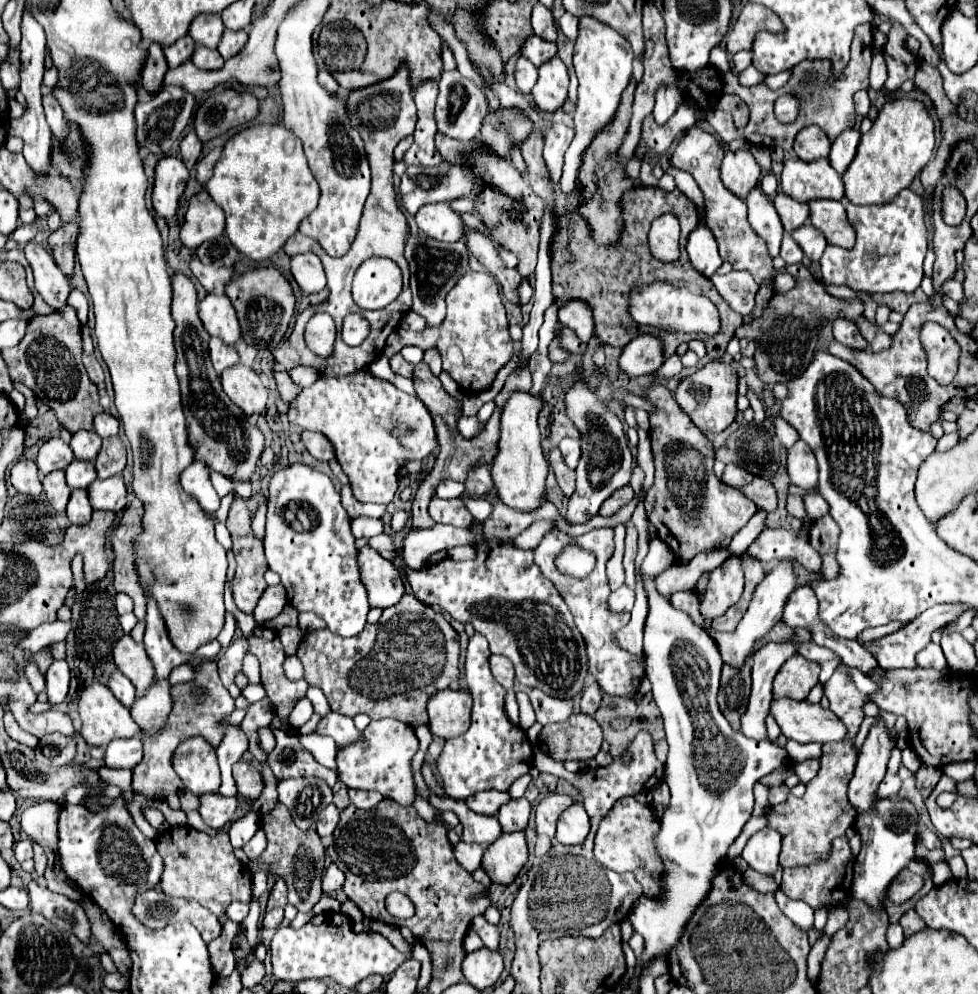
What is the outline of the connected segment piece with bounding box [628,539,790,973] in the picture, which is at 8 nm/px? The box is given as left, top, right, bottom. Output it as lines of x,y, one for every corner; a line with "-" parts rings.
652,539
650,551
642,563
644,585
646,585
648,603
650,603
650,613
648,613
646,629
644,629
644,657
646,657
646,675
652,683
654,701
664,717
666,741
670,745
664,779
670,787
672,799
670,799
670,805
666,807
666,813
660,823
660,831
656,835
656,845
666,865
666,873
662,879
662,887
664,887
662,901
642,897
638,899
638,903
634,903
634,909
628,915
634,931
638,931
646,941
642,961
638,963
638,973
642,971
646,961
654,957
666,959
670,947
678,943
678,935
682,935
682,925
688,923
698,903
702,903
702,899
708,895
712,887
712,879
718,871
718,863
726,857
728,847
734,843
734,839
742,833
742,827
746,825
746,821
752,817
754,785
760,781
760,777
776,771
778,767
788,765
790,761
790,755
784,747
768,739
754,741
754,739
744,737
740,731
734,731
730,723
726,721
726,717
720,713
718,703
716,703
716,693
718,693
722,657
720,657
716,641
710,639
710,635
702,627
698,627
688,613
674,609
670,601
654,589
654,581
652,581
654,575
658,575
672,563
674,563
674,555
668,549
668,545
660,539

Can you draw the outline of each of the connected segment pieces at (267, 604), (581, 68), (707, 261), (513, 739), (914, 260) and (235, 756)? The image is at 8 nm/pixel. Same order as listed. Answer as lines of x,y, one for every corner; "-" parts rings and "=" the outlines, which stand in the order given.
276,585
276,587
268,587
264,591
264,595
260,597
256,609
254,609
254,619
258,625
264,625
266,621
274,619
276,615
282,613
284,605
286,605
286,591
282,585
=
580,19
580,31
574,47
574,69
580,81
578,87
578,107
574,113
574,141
570,143
564,155
564,171
560,180
561,188
570,191
570,183
574,183
578,169
582,165
582,155
590,147
592,139
614,119
622,91
628,87
632,79
632,59
630,43
618,35
612,27
598,23
596,19
=
700,223
692,233
690,233
690,239
688,239
688,245
686,245
686,251
690,255
690,261
692,261
692,267
706,275
708,279
718,271
718,267
722,265
722,257
718,255
718,245
714,243
714,235
710,235
710,229
=
476,633
468,643
464,663
466,683
472,695
472,725
464,735
448,739
442,755
438,757
438,771
444,781
444,791
452,799
460,801
486,789
508,791
508,787
518,777
528,773
534,763
534,753
526,737
526,731
522,731
520,727
510,723
510,719
506,719
504,691
490,673
488,657
488,643
486,639
482,639
482,635
=
904,189
896,195
894,201
886,205
868,205
858,207
848,203
846,205
850,225
856,231
856,245
852,249
843,249
834,245
827,245
822,255
822,281
832,285
848,285
856,291
870,291
870,293
888,293
888,291
904,291
912,293
920,287
922,281
922,263
928,251
928,231
924,223
924,201
910,189
=
228,727
224,731
224,737
222,737
218,749
216,749
218,765
222,771
222,785
218,791
220,795
224,795
224,797
238,795
236,785
234,785
234,777
232,777
232,765
242,759
246,749
248,749
248,739
246,739
244,731
238,727

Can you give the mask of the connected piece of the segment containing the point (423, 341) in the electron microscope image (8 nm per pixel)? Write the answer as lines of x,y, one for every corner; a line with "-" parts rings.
468,271
448,293
446,297
448,313
438,327
426,327
424,331
406,331
398,329
390,335
384,355
392,357
402,351
406,345
416,345
420,349
436,347
444,371
466,391
486,391
492,387
496,373
510,361
514,355
514,345
508,333
508,317
500,299
500,287
496,279
488,273

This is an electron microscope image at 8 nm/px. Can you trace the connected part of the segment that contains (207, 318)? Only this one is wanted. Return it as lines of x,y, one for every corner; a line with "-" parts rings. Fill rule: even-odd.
208,293
200,301
200,319
204,323
204,329
212,337
220,337
224,343
234,345
240,339
240,325
236,311
230,303
230,299
222,293

